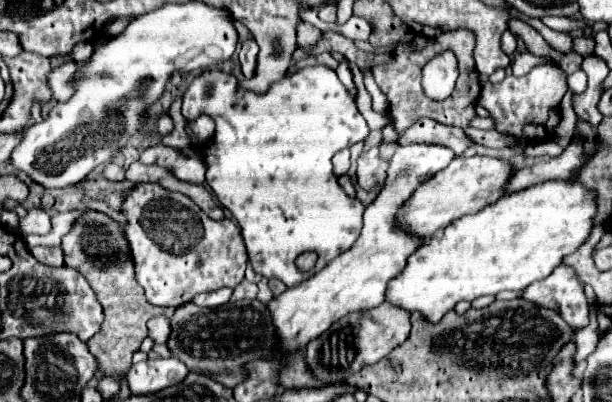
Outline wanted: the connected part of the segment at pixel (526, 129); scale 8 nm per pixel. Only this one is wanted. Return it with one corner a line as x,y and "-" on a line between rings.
551,64
536,66
522,78
514,78
510,74
500,84
486,82
478,104
490,110
490,116
494,118
498,132
514,134
528,142
534,142
534,140
540,142
550,138
550,132
560,122
558,108
567,88
561,86
557,79
567,79
567,76
559,67

